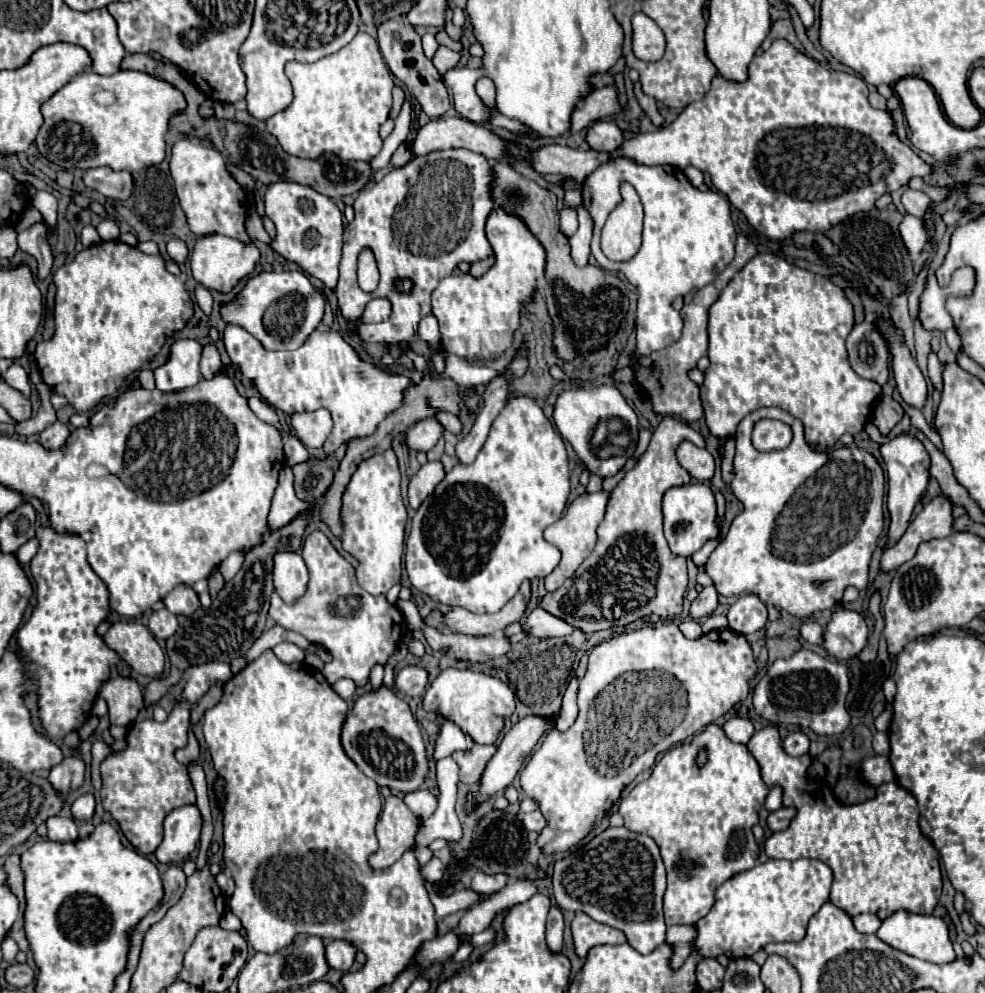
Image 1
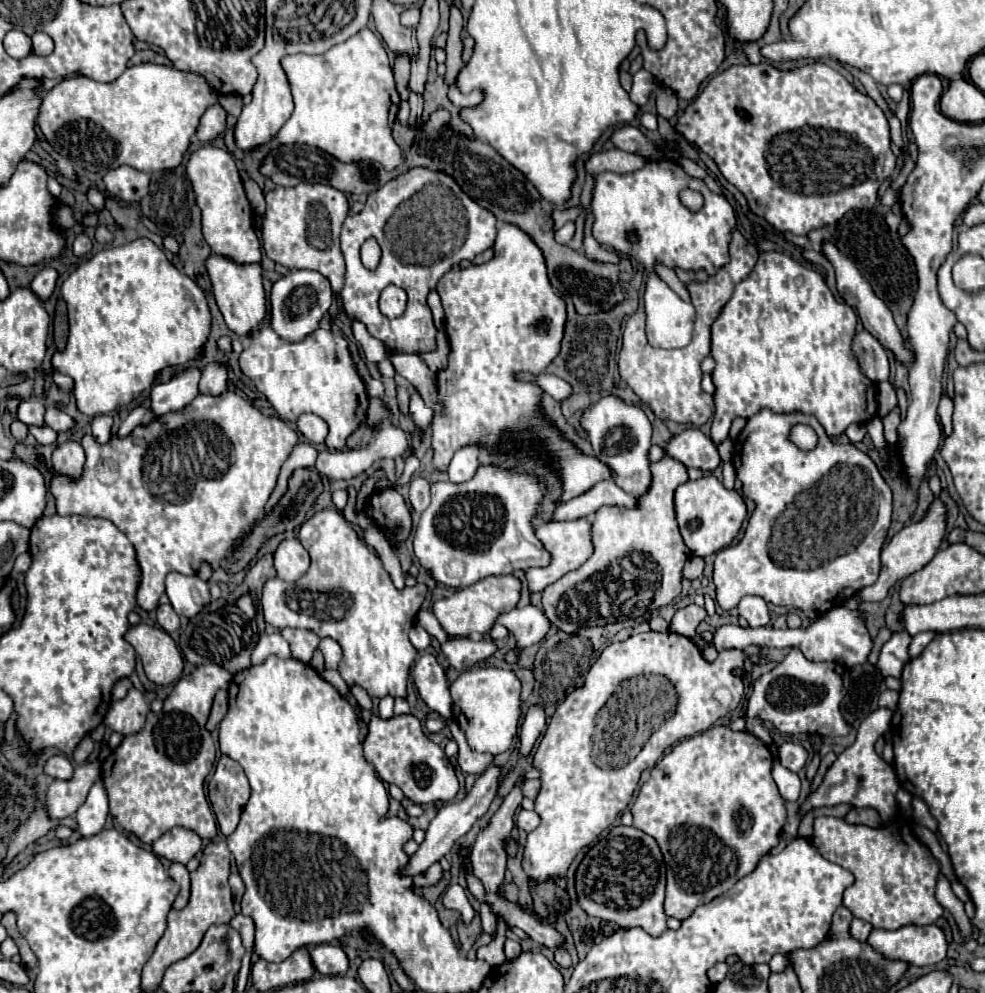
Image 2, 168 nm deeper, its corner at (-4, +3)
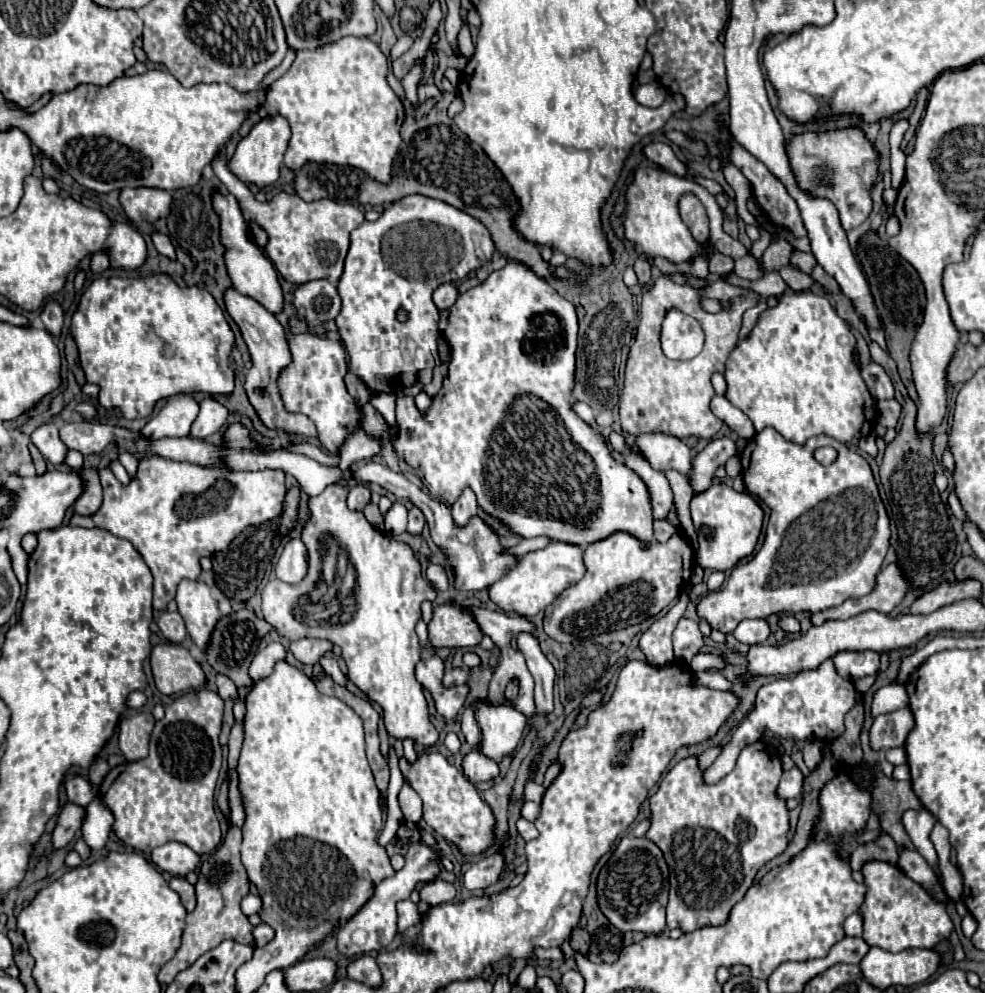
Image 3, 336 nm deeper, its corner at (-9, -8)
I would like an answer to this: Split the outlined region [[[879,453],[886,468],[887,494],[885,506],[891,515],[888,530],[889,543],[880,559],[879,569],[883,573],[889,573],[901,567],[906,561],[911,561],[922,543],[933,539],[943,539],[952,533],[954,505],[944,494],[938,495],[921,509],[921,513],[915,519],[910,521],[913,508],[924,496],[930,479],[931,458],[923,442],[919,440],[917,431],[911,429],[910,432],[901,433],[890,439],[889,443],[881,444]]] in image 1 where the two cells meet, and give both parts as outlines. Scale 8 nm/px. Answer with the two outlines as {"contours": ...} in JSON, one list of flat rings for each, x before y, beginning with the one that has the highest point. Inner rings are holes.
{"contours":[[[911,429,910,432,901,433,889,440,889,443,883,443,879,447,879,453,885,463,885,476,887,478,887,494,885,506,889,509,890,527,888,532,888,546,894,545,910,523,910,517,913,508,924,496,930,479,931,458,924,444,919,440,917,431]],[[944,494,934,497,921,509,921,513,910,521,903,536,894,545,885,547,879,569,883,573,896,570,915,557,922,543,948,537,953,531,953,507]]]}

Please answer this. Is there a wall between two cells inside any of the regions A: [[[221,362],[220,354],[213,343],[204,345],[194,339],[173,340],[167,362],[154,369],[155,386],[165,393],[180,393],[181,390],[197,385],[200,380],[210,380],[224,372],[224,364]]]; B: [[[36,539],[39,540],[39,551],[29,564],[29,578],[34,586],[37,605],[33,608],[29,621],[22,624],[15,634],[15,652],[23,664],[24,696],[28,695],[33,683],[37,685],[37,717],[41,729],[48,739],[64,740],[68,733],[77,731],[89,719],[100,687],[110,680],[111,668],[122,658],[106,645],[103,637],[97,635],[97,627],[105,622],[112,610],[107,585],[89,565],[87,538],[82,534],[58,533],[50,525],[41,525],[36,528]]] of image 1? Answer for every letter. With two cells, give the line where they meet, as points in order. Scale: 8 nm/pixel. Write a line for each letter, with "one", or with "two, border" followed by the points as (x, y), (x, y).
A: two, border (205, 345), (201, 350), (199, 360), (199, 372), (202, 379)
B: one

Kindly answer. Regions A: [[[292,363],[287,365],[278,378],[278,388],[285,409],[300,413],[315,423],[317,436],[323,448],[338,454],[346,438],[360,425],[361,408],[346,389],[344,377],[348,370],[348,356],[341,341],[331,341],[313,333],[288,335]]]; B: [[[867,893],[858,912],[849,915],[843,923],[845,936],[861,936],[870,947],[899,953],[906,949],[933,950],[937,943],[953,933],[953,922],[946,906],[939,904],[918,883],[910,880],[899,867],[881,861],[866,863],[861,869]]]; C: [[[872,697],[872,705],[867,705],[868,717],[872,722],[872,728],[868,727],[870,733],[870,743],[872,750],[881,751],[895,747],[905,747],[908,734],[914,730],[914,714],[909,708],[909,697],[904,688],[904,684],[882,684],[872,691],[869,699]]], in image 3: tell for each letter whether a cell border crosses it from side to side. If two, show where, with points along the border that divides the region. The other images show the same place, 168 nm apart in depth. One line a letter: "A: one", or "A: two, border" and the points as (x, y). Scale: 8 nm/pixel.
A: one
B: two, border (856, 912), (862, 918), (862, 935)
C: two, border (908, 707), (903, 706), (890, 712), (879, 714), (871, 719)

